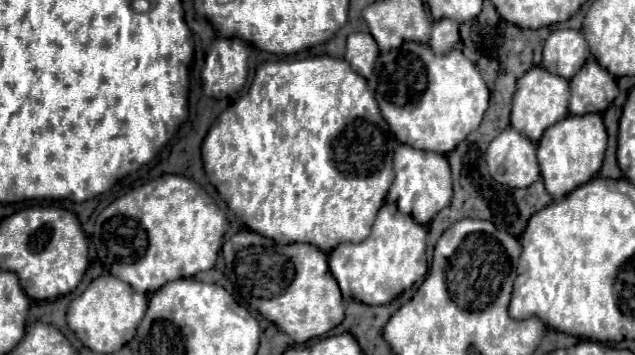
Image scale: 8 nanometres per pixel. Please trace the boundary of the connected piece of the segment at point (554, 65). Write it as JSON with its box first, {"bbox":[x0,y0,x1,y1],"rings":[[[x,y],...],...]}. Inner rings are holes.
{"bbox":[542,29,588,79],"rings":[[[556,29],[544,43],[542,67],[570,79],[584,65],[588,57],[588,43],[576,29]]]}

